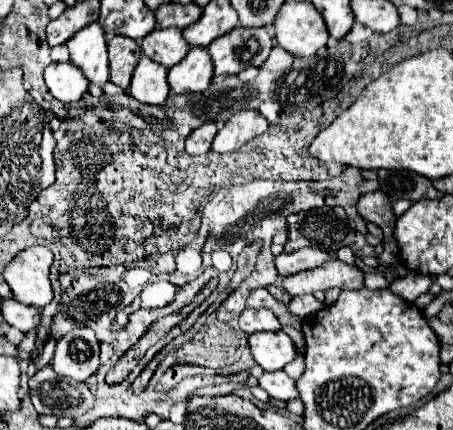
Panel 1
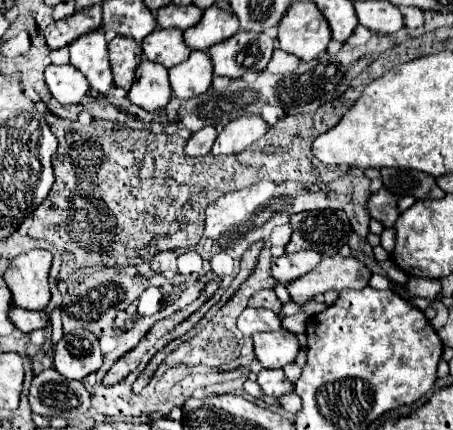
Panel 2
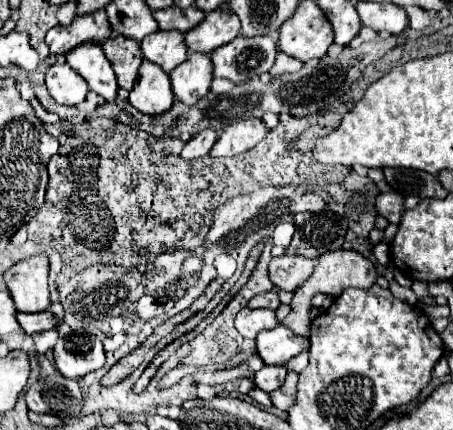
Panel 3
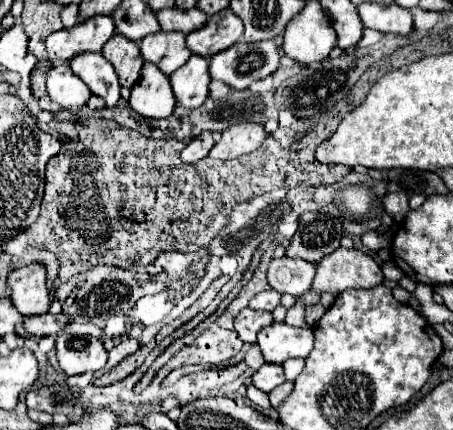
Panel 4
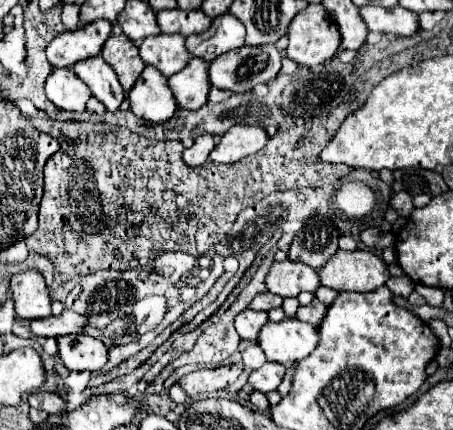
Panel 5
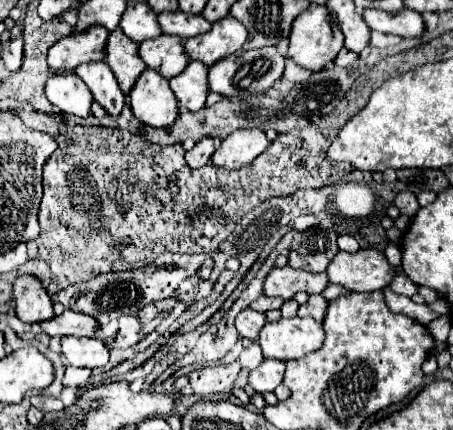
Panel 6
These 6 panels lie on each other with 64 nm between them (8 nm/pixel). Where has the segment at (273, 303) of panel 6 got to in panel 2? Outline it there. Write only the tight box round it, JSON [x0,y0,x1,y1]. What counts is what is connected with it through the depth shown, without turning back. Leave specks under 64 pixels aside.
[248,290,282,316]

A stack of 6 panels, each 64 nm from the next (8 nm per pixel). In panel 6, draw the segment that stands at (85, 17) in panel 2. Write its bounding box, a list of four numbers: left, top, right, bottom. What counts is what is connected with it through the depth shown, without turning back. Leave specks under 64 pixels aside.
[48,24,110,72]

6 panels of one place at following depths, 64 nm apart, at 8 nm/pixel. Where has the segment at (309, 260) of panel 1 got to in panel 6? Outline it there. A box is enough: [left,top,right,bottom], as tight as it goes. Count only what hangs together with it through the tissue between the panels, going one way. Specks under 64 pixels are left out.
[264,264,328,300]

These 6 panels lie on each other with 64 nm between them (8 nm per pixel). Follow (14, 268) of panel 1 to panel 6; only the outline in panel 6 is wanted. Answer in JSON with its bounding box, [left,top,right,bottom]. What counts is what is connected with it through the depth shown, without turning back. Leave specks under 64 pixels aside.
[14,274,54,324]

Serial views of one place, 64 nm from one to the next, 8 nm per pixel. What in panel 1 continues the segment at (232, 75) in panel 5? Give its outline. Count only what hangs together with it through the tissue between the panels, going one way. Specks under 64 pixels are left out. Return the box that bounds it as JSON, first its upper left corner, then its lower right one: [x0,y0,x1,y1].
[208,26,272,74]

